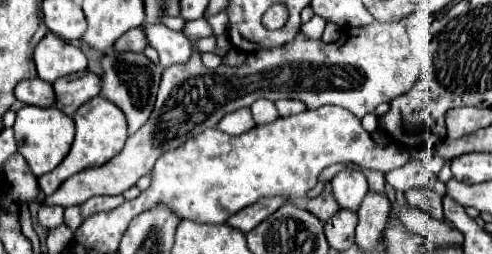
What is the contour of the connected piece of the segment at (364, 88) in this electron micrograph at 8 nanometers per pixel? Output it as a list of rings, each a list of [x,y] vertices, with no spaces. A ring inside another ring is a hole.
[[[408,17],[402,21],[394,21],[394,23],[380,23],[374,21],[368,27],[358,27],[358,29],[346,29],[342,31],[340,41],[336,43],[322,43],[322,41],[308,41],[304,39],[302,33],[296,35],[296,39],[284,47],[278,49],[262,49],[256,51],[252,55],[248,55],[246,63],[238,69],[232,67],[224,67],[220,65],[218,69],[208,69],[202,65],[200,61],[200,53],[196,51],[192,55],[192,59],[184,65],[172,65],[168,69],[164,69],[162,81],[160,81],[160,89],[158,89],[158,99],[156,99],[156,107],[152,111],[152,117],[134,133],[128,137],[124,149],[110,159],[108,163],[94,167],[94,169],[84,169],[76,175],[72,175],[68,181],[64,181],[58,191],[50,197],[46,197],[46,205],[60,205],[60,207],[72,207],[78,203],[84,203],[90,197],[96,195],[122,195],[126,189],[130,189],[132,185],[136,185],[136,181],[144,175],[148,175],[156,163],[156,159],[170,151],[170,149],[178,149],[180,145],[184,145],[184,141],[190,141],[192,137],[198,137],[204,129],[216,127],[218,121],[226,115],[232,113],[240,107],[250,107],[256,99],[270,99],[270,101],[278,101],[278,99],[300,99],[308,105],[308,109],[316,109],[322,105],[338,105],[348,109],[350,113],[354,113],[358,119],[362,119],[366,113],[372,113],[380,103],[390,103],[392,99],[396,99],[398,95],[406,93],[410,87],[414,87],[418,75],[422,73],[422,69],[430,69],[430,42],[432,41],[431,23],[428,29],[424,29],[422,33],[416,33],[412,29],[412,25],[408,25]]]

